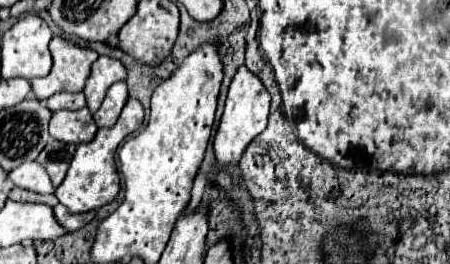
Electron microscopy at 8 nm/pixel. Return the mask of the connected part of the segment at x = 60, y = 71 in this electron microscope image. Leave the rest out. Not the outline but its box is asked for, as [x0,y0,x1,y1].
[31,37,99,101]

